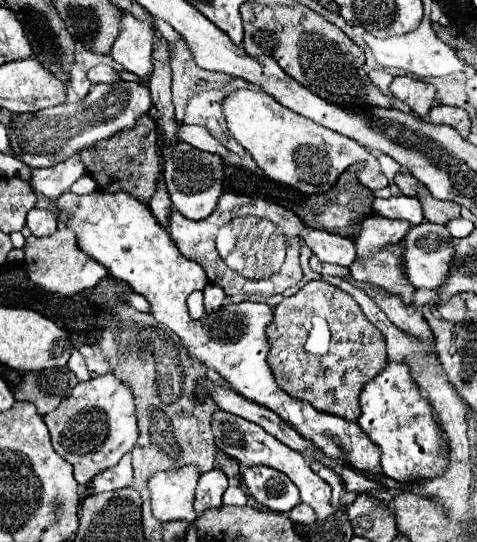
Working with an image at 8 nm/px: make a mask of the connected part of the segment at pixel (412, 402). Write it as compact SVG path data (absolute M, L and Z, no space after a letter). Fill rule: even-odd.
M388 362L384 372L364 386L360 406L362 414L358 426L380 448L380 468L388 478L396 482L408 482L408 478L430 480L446 470L448 456L440 450L440 446L444 446L444 434L434 408L424 402L418 384L410 378L408 366Z

